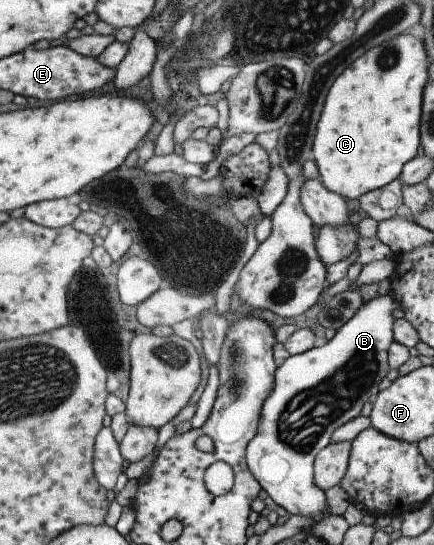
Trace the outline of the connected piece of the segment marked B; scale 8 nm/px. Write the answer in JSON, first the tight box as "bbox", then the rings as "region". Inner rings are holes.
{"bbox":[245,294,398,524],"region":[[[384,294],[364,302],[356,314],[335,330],[334,335],[323,346],[312,347],[302,354],[289,355],[277,363],[274,384],[268,398],[260,409],[254,436],[245,448],[245,462],[261,490],[272,499],[274,506],[284,508],[290,515],[308,516],[316,524],[322,516],[328,515],[325,492],[314,486],[313,460],[317,452],[330,442],[330,434],[360,414],[364,402],[378,392],[380,380],[389,370],[387,350],[392,340],[392,312],[398,302],[390,294]]]}

